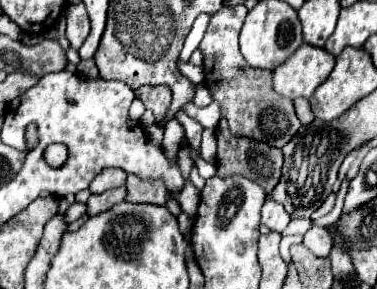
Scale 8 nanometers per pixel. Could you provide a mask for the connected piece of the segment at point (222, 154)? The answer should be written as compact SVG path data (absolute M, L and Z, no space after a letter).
M221 118L219 126L215 130L215 138L217 138L217 176L219 178L227 178L227 176L245 176L251 178L253 182L257 182L265 194L269 196L271 190L277 186L279 178L281 178L281 166L283 166L283 152L279 148L273 148L265 142L257 142L251 138L243 138L243 136L233 136L229 132L227 120Z

